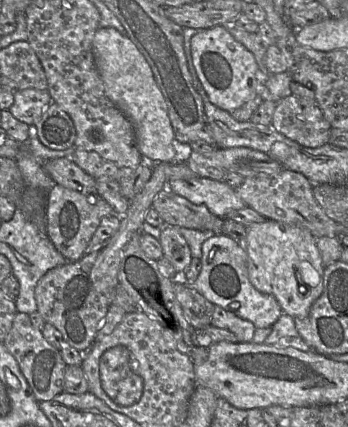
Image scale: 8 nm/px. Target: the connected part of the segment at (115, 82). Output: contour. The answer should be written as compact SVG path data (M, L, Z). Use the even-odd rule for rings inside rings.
M112 27L100 28L93 40L93 53L108 98L133 125L138 148L145 161L176 163L177 141L168 114L167 103L153 71L134 42Z

